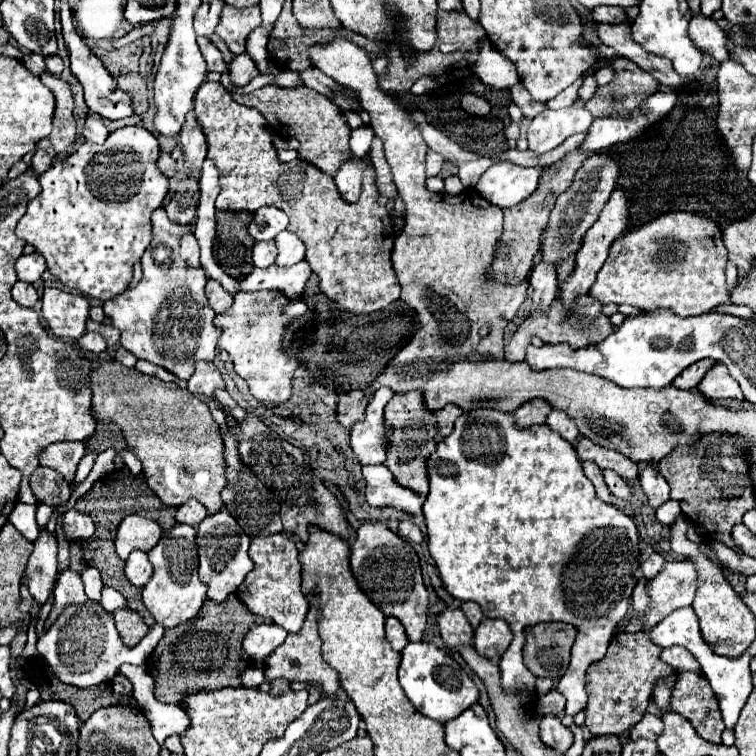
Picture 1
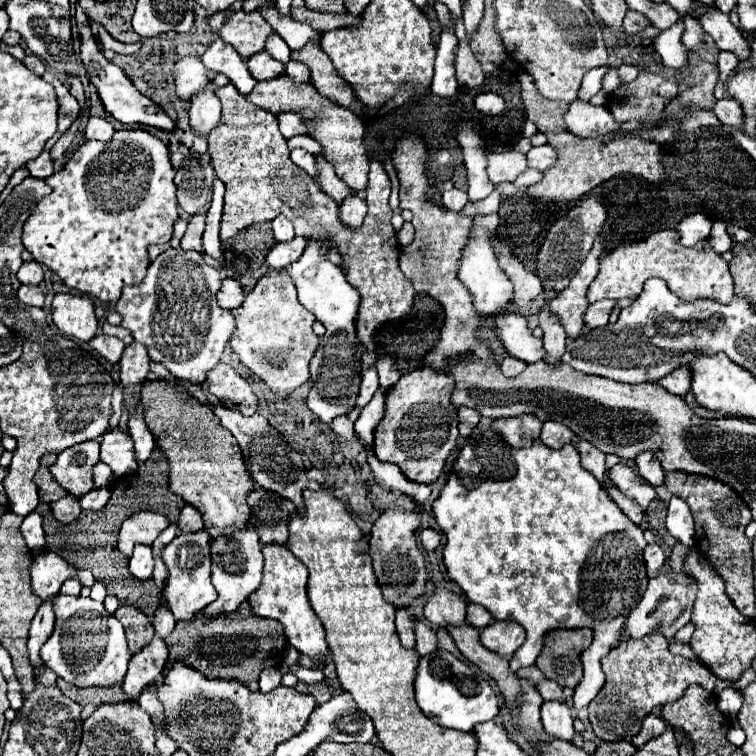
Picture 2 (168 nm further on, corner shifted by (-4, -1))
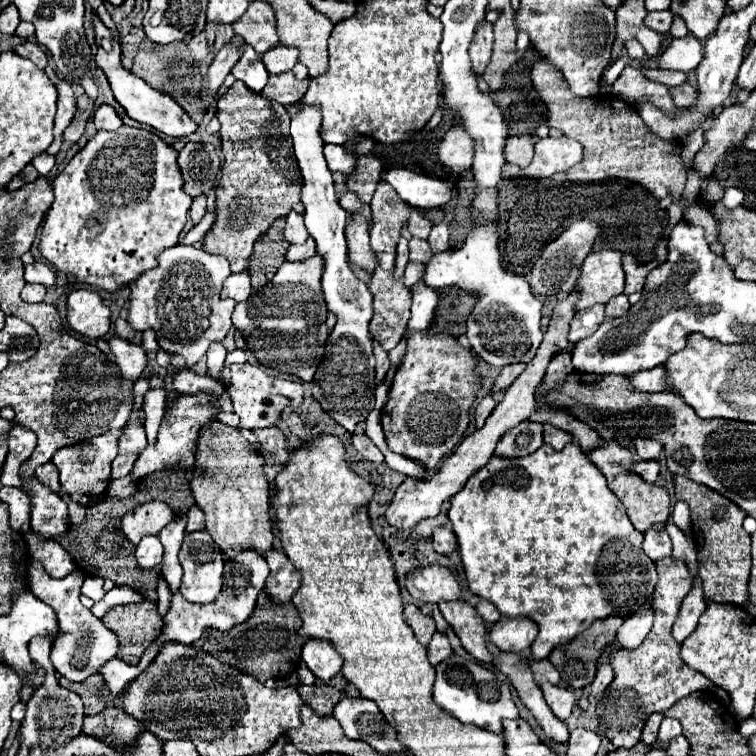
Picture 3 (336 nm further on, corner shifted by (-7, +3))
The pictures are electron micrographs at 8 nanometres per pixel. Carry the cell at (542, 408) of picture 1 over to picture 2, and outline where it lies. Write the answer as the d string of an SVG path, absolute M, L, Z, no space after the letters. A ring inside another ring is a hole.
M532 414L524 416L510 416L510 418L498 418L494 420L494 430L498 430L506 442L514 448L530 446L542 432L542 420Z

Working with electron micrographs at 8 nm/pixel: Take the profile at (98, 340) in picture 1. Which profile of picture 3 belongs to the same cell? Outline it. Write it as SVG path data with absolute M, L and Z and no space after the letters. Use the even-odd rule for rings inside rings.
M117 336L109 340L109 346L117 358L117 366L121 368L121 376L135 382L147 366L147 352L141 346L131 344L129 340L121 340Z

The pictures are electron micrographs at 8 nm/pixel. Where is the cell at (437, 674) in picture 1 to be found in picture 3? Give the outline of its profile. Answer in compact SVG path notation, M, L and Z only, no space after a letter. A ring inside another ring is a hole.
M453 654L447 660L443 660L435 670L437 670L437 680L433 686L433 700L443 710L453 714L459 722L475 724L493 734L501 734L503 732L501 722L505 718L511 718L511 720L519 718L519 708L511 696L511 684L499 682L497 674L481 666L479 662Z

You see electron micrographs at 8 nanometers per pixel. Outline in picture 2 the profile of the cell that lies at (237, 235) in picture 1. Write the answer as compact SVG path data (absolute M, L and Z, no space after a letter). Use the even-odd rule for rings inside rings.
M270 222L252 224L238 232L224 246L224 268L226 274L240 282L244 292L250 292L256 282L270 270L264 256L276 240L270 230Z

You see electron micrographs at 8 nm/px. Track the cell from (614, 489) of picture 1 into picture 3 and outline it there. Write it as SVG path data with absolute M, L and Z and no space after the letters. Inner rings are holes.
M643 460L643 462L635 462L633 466L635 472L639 472L639 476L645 480L645 482L655 482L657 476L659 476L659 460Z

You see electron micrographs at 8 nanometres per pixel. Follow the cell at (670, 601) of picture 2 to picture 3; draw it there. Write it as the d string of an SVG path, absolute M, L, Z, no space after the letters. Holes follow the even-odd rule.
M651 608L641 614L633 614L633 616L625 618L617 630L617 636L615 636L619 648L625 648L625 650L637 648L641 644L641 640L645 640L645 636L649 634L651 620L653 620Z

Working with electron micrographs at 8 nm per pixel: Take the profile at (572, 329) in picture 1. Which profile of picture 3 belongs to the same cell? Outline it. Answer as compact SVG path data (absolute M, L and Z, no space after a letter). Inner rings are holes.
M509 364L509 366L505 366L505 368L501 370L501 374L495 378L495 386L493 386L495 394L505 392L505 390L515 382L515 378L517 378L523 370L525 370L525 364Z

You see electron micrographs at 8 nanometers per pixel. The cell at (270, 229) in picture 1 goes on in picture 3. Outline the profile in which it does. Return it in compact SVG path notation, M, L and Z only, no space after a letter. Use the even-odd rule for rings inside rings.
M289 212L285 218L285 240L291 244L303 244L309 238L309 232L303 224L303 216L297 212Z

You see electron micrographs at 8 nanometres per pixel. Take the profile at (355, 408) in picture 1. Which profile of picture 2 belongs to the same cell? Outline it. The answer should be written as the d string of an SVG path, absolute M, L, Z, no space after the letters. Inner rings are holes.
M368 368L364 374L362 374L362 382L360 382L360 392L358 392L358 398L356 398L356 404L354 404L354 410L360 412L374 396L374 392L378 390L378 376L376 376L376 368Z

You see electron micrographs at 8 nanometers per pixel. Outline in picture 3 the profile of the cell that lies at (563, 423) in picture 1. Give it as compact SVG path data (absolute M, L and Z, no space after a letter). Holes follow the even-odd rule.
M545 424L543 426L543 440L545 440L545 444L549 444L553 450L559 452L567 442L571 442L571 434L563 432L551 424Z

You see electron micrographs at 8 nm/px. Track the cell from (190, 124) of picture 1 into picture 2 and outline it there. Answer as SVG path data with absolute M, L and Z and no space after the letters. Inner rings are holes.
M206 86L200 94L192 98L190 130L196 136L208 136L218 122L220 122L220 100L216 98L214 90Z

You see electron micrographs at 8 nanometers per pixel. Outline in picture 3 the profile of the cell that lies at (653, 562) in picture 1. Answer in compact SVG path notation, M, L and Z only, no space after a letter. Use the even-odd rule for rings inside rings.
M659 524L659 526L651 528L651 530L647 530L641 548L643 548L643 552L645 552L653 562L657 562L657 560L663 558L663 556L671 556L671 538L669 538L665 526Z

